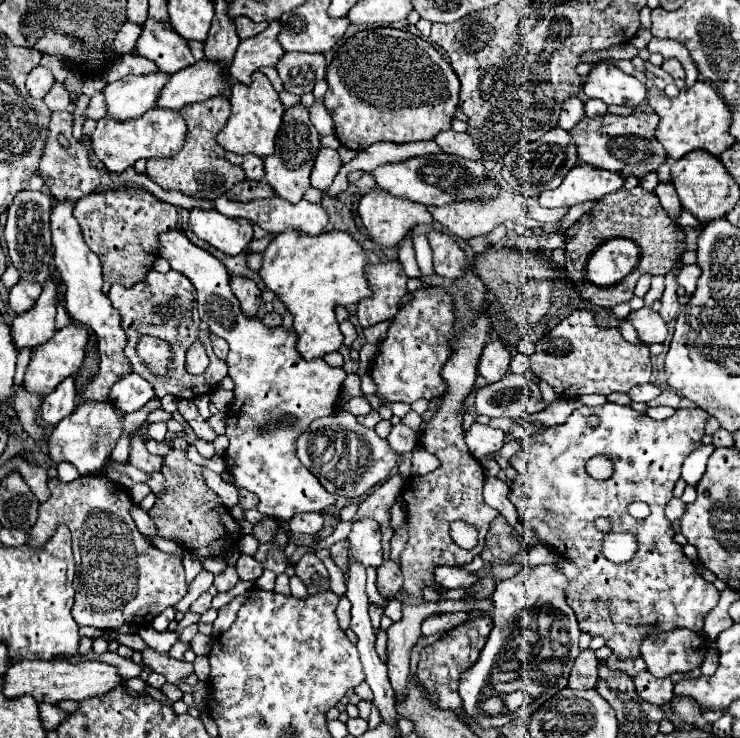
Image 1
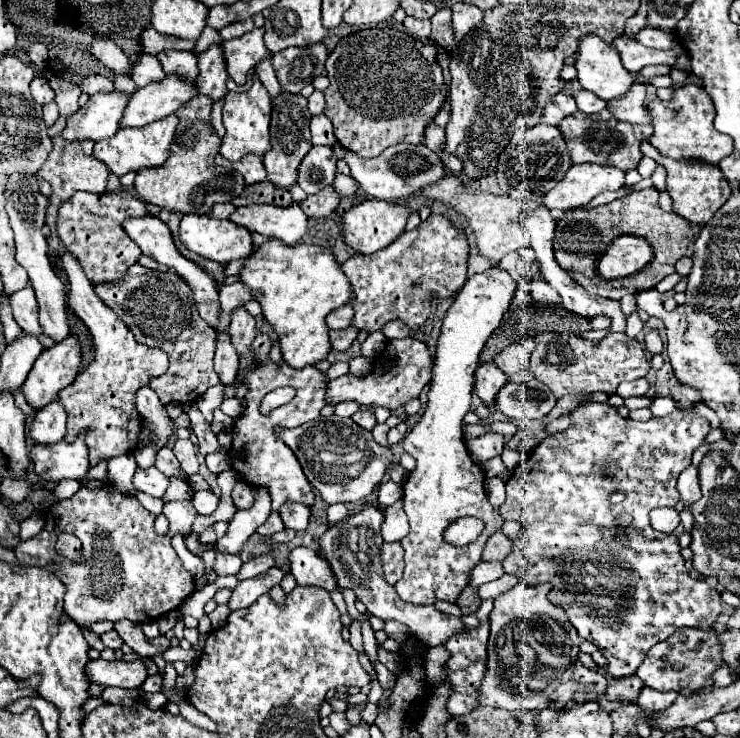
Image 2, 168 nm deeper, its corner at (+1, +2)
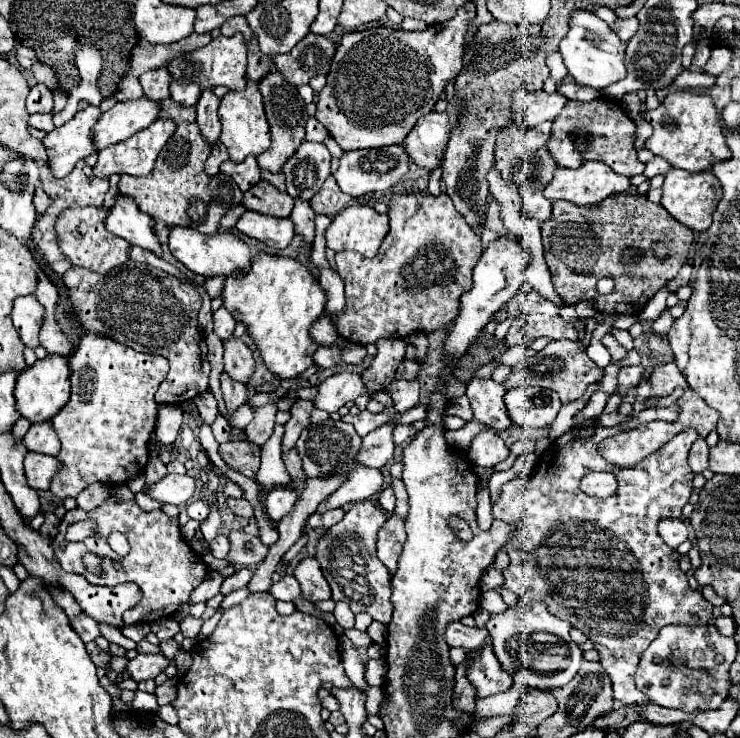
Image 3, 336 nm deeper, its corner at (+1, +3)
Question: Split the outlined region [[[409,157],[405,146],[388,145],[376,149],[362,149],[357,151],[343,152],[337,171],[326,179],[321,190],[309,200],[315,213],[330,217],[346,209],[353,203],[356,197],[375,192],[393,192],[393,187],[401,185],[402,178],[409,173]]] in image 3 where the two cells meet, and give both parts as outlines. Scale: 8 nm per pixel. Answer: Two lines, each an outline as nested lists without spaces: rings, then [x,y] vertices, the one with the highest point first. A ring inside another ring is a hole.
[[[388,145],[376,149],[362,149],[357,151],[343,152],[339,161],[337,171],[332,173],[335,177],[339,188],[344,193],[348,193],[350,197],[355,199],[375,192],[393,192],[393,187],[401,185],[402,178],[409,173],[409,157],[405,146],[403,145]]]
[[[331,174],[321,186],[321,190],[311,197],[309,204],[315,213],[332,217],[350,206],[353,201],[348,193],[341,191],[335,177]]]

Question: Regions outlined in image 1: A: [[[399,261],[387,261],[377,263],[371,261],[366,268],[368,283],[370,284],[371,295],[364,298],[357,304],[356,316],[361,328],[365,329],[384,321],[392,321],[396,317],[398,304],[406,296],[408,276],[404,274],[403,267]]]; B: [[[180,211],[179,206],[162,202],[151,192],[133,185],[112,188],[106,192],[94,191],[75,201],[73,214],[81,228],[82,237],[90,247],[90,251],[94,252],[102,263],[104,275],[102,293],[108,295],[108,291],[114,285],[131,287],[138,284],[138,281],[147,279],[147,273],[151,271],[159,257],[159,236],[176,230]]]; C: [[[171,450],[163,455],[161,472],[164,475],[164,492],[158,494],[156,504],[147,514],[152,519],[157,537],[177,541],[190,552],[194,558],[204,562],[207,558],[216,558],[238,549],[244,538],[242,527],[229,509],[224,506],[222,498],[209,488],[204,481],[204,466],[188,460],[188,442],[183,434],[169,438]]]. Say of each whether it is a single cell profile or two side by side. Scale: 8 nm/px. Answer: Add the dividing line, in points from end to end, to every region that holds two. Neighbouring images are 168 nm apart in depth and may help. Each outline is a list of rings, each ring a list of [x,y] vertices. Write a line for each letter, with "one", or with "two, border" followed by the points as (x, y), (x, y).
A: one
B: one
C: one

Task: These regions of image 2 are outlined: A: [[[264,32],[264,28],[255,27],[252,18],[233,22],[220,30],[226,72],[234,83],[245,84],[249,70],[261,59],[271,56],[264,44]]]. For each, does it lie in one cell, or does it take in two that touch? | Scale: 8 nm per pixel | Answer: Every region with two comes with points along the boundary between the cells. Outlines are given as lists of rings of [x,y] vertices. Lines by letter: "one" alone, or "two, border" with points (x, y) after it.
A: two, border (255, 28), (237, 37), (223, 41)

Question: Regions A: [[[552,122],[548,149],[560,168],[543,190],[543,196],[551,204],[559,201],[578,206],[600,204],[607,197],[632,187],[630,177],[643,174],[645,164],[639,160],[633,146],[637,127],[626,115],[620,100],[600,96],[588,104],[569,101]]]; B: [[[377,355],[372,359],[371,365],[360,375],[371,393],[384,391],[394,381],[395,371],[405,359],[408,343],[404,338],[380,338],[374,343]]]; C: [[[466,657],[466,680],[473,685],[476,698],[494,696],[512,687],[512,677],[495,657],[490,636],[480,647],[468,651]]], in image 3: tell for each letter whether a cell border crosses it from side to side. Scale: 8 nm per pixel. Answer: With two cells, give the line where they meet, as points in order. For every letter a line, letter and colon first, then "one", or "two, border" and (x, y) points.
A: two, border (560, 167), (573, 168), (586, 160), (599, 160), (629, 178)
B: one
C: one

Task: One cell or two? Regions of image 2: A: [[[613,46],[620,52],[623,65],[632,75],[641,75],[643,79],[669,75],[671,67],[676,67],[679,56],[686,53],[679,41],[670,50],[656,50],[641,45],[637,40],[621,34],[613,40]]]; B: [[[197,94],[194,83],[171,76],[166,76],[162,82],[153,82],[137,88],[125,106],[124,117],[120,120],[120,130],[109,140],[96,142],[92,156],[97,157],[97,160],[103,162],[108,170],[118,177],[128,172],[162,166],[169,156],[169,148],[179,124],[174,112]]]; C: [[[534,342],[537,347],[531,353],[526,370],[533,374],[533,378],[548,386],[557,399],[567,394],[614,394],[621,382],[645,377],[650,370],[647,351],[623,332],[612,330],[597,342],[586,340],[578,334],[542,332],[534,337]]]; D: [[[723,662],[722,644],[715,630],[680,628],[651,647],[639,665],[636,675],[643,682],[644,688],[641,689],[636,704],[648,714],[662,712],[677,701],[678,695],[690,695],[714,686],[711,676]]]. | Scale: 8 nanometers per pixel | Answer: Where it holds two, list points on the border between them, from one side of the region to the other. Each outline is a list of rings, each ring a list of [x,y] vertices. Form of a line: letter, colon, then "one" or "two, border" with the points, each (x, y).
A: two, border (670, 67), (663, 64), (647, 64), (638, 74)
B: two, border (173, 114), (171, 113), (140, 127), (123, 127), (120, 129)
C: one
D: two, border (644, 686), (646, 685), (659, 691), (671, 690), (677, 695)

